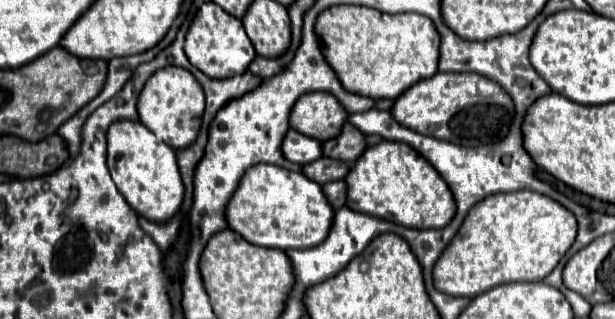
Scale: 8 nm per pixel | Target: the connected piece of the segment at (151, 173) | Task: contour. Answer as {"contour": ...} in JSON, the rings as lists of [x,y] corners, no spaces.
{"contour":[[[119,121],[109,127],[107,167],[117,189],[123,193],[123,197],[139,217],[161,225],[179,213],[185,197],[185,187],[177,167],[175,151],[169,149],[169,145],[159,143],[145,125],[135,121]]]}

